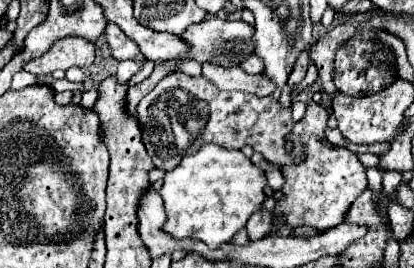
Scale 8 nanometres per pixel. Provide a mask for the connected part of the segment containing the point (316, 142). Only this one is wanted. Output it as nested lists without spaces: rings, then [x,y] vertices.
[[[311,101],[307,105],[305,117],[293,125],[291,135],[287,135],[287,143],[291,143],[291,155],[303,155],[301,163],[283,165],[281,173],[285,177],[285,185],[281,191],[285,199],[277,201],[273,213],[285,215],[287,225],[299,227],[309,225],[315,229],[329,229],[343,221],[349,205],[361,195],[367,187],[365,167],[349,149],[339,149],[325,137],[329,113],[323,105]]]

